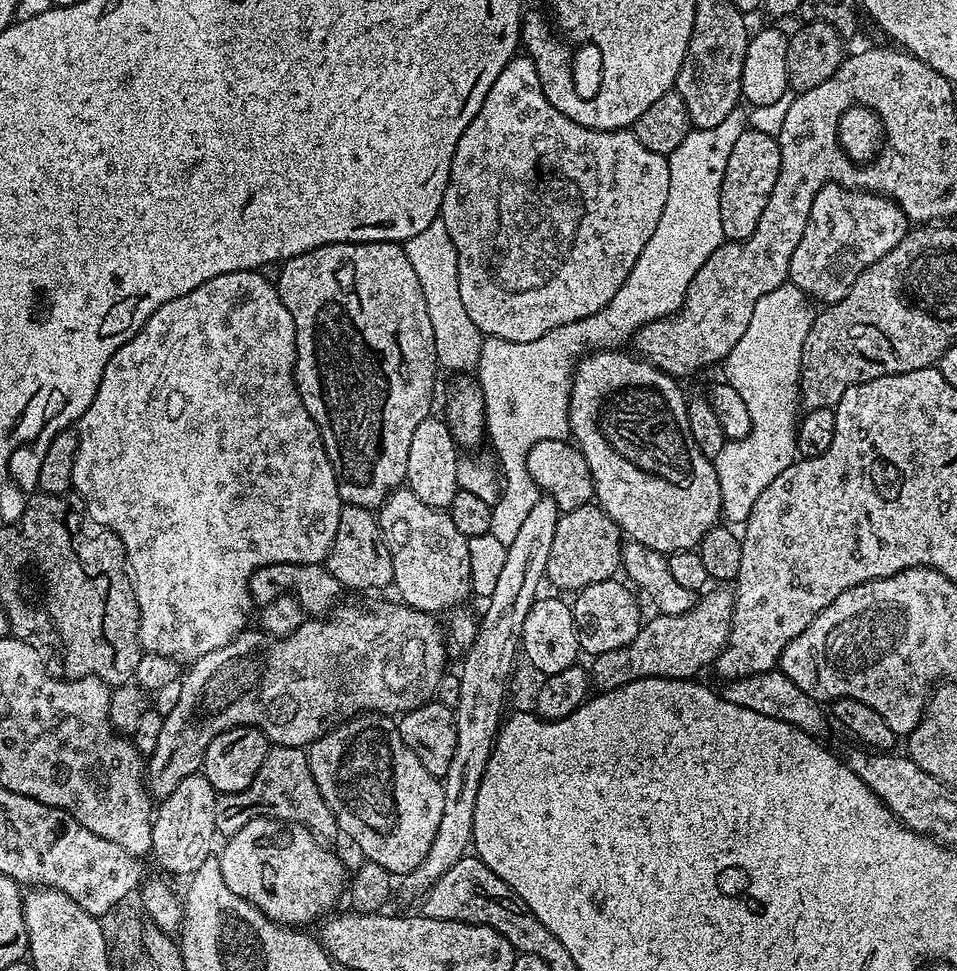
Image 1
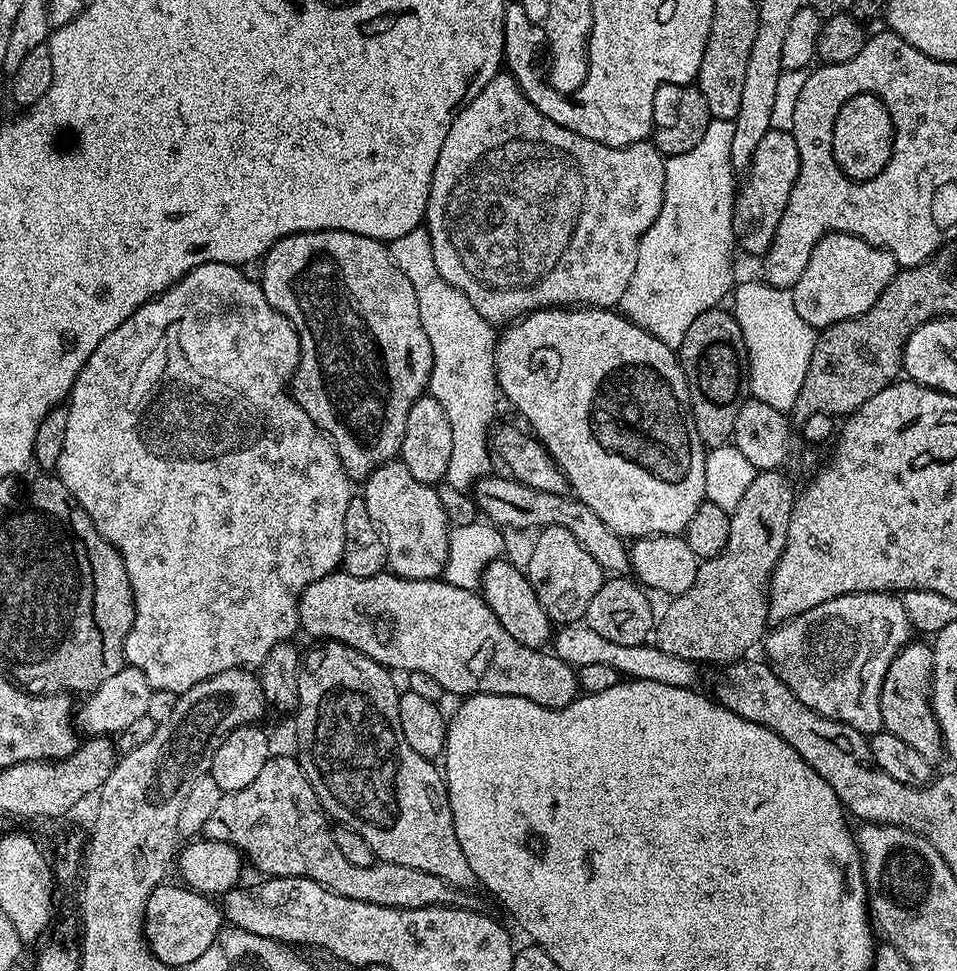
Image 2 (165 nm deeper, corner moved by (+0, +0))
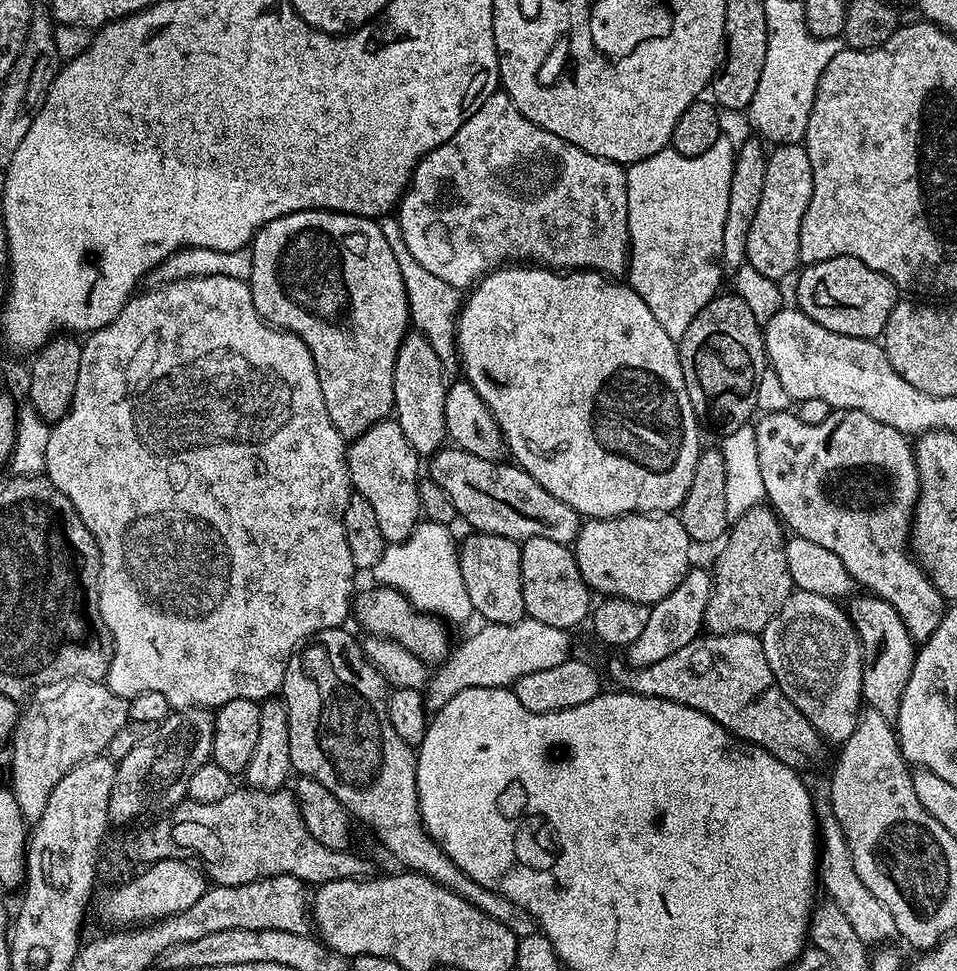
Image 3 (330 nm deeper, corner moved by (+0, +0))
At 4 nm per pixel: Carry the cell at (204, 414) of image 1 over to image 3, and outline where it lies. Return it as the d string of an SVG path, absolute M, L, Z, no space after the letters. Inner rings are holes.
M192 276L189 280L172 280L168 284L155 287L149 292L142 293L141 291L133 295L132 299L126 302L126 306L122 306L122 314L118 314L114 322L102 326L83 341L82 366L78 366L78 386L74 386L72 409L59 422L51 425L46 442L44 472L49 482L58 490L62 490L66 498L70 498L78 518L82 518L86 530L90 530L100 551L100 590L96 597L102 614L102 622L106 622L112 635L112 661L106 677L108 688L127 701L131 701L140 694L146 694L147 691L154 691L166 698L172 710L182 708L215 710L226 702L234 702L238 698L263 702L275 697L283 689L288 659L301 645L311 640L317 632L327 628L341 627L345 623L344 619L347 616L349 619L350 616L350 601L354 596L352 587L356 584L358 570L354 566L354 558L350 558L350 546L346 546L344 533L346 502L354 494L352 479L348 476L346 441L334 426L334 422L330 422L330 414L326 414L326 401L322 399L322 386L318 386L318 370L314 366L314 358L306 342L302 342L302 338L298 338L292 332L284 331L283 328L272 327L261 318L252 301L252 291L249 290L245 281L225 276Z

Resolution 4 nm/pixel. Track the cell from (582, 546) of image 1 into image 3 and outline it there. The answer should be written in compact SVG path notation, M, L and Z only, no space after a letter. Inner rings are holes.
M530 538L520 544L520 569L522 570L522 602L524 603L524 611L529 617L538 622L546 622L546 626L558 626L559 628L575 629L575 624L580 624L589 619L590 613L594 608L594 593L588 587L588 583L582 578L582 574L578 570L578 562L576 561L576 553L569 545L559 544L558 542L550 542L550 538Z

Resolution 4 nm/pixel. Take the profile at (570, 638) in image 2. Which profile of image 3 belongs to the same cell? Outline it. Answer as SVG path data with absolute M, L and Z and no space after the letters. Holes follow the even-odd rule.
M525 618L513 624L485 623L484 628L477 630L473 636L468 636L460 645L449 651L447 660L443 661L431 673L426 689L426 703L429 709L438 710L454 698L454 694L462 694L462 690L471 688L506 688L515 685L518 678L526 674L536 674L538 670L554 670L554 666L562 666L573 655L572 640L569 629L558 626L546 626L546 622L538 622Z

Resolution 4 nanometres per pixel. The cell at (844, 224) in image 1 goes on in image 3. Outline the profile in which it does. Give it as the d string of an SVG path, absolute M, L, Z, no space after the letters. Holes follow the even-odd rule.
M839 256L826 262L810 264L803 271L795 277L795 303L801 312L814 318L818 326L834 330L834 334L863 340L883 337L886 318L890 318L890 310L894 310L898 299L896 284L890 282L886 274L870 270L866 262L858 262L858 258L853 256Z

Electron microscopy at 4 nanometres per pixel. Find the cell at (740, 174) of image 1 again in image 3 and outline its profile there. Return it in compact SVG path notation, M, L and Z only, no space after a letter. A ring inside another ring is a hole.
M803 143L775 145L768 152L762 203L746 237L746 263L766 278L780 282L783 276L791 277L797 271L800 264L798 234L802 234L802 218L806 218L806 206L810 206L813 194L814 170L810 170L810 158Z

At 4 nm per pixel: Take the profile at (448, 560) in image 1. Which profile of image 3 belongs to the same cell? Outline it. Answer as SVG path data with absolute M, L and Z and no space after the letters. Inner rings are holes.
M395 418L378 422L351 441L346 451L348 476L352 479L355 495L370 502L385 541L388 544L401 544L406 538L410 538L422 519L418 498L422 464L410 442L406 442L402 426L398 426Z

